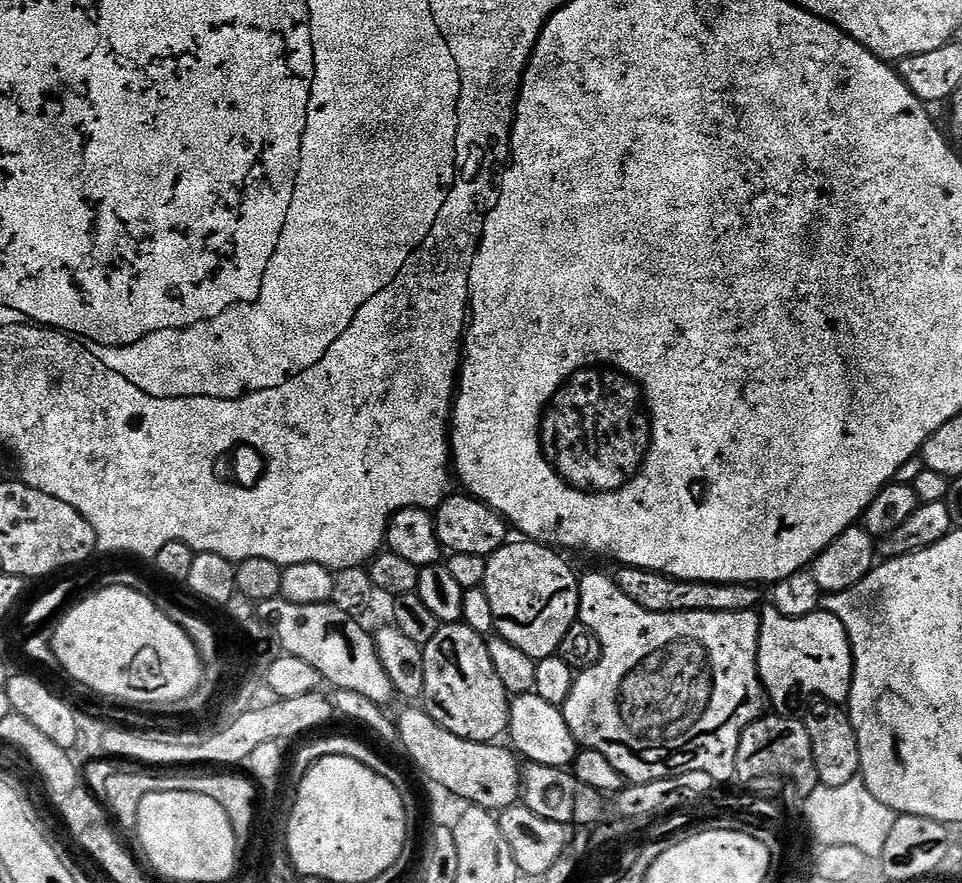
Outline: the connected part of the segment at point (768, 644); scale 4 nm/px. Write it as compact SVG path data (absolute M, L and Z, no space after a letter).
M773 606L765 607L760 616L756 665L760 667L767 703L771 707L773 704L780 714L789 711L796 692L843 705L852 689L852 644L844 623L827 610L817 610L804 617L784 617Z

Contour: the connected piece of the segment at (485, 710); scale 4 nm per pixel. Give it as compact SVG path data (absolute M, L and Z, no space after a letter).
M463 622L445 624L423 649L425 693L452 719L452 732L467 740L499 741L508 731L510 694L494 670L485 637Z

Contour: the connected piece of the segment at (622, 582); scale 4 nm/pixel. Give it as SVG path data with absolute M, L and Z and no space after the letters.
M620 566L615 570L617 571L614 572L616 585L630 598L634 598L638 606L651 612L750 612L761 607L761 589L754 584L676 580L661 572L627 566Z

